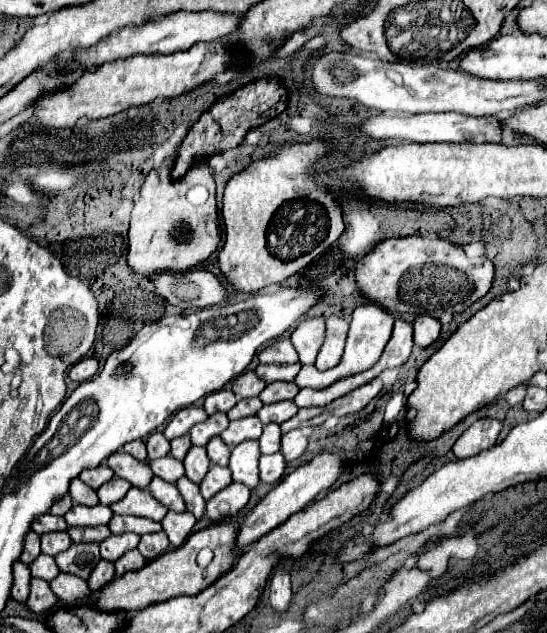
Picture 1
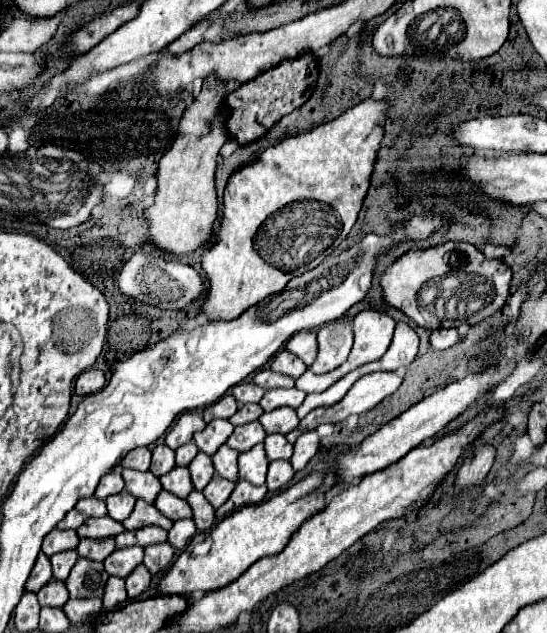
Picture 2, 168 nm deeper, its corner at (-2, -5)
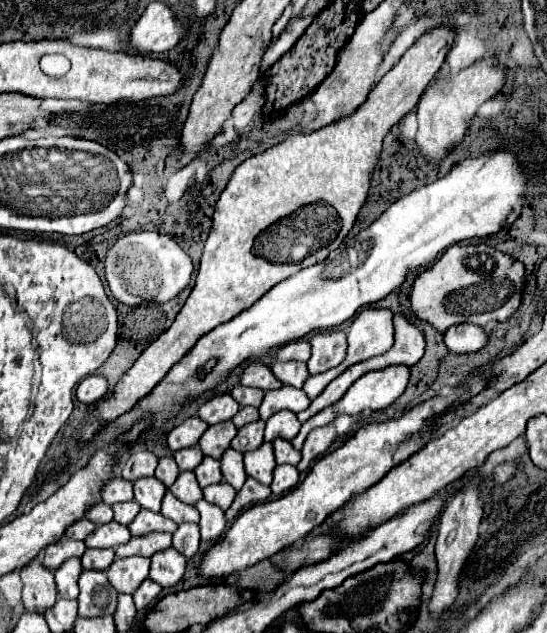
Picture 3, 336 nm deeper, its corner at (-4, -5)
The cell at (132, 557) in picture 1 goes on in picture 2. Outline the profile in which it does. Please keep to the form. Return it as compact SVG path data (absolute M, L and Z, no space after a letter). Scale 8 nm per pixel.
M141 563L141 565L137 565L137 569L133 569L133 573L125 579L125 583L127 583L127 595L131 597L131 599L135 599L135 597L139 597L147 587L149 587L149 583L151 583L151 573L145 569L145 565Z

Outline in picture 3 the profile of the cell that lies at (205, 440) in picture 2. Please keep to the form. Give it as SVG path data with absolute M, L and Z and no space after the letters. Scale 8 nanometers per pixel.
M223 421L223 423L211 425L199 439L199 447L205 455L209 455L213 459L221 459L223 453L229 449L235 435L237 435L237 427L233 425L233 421Z

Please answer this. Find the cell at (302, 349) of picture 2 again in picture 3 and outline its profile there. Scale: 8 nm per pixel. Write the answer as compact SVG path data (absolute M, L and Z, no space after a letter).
M299 339L299 341L291 341L283 347L277 349L275 353L275 361L291 361L291 359L297 359L297 361L307 361L307 357L311 357L311 347L305 339Z

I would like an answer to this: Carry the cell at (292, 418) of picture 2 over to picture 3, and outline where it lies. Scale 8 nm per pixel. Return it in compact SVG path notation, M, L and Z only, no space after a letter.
M279 411L275 415L271 415L267 419L267 427L265 427L265 439L273 441L277 437L283 437L287 441L291 441L301 429L301 423L297 419L295 413L291 411Z

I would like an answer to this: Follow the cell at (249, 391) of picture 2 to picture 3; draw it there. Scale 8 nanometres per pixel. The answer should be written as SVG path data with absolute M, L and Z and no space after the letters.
M237 385L231 389L231 397L241 405L253 405L253 407L259 407L261 401L263 401L263 391L261 389L255 389L255 387L243 387L243 385Z

